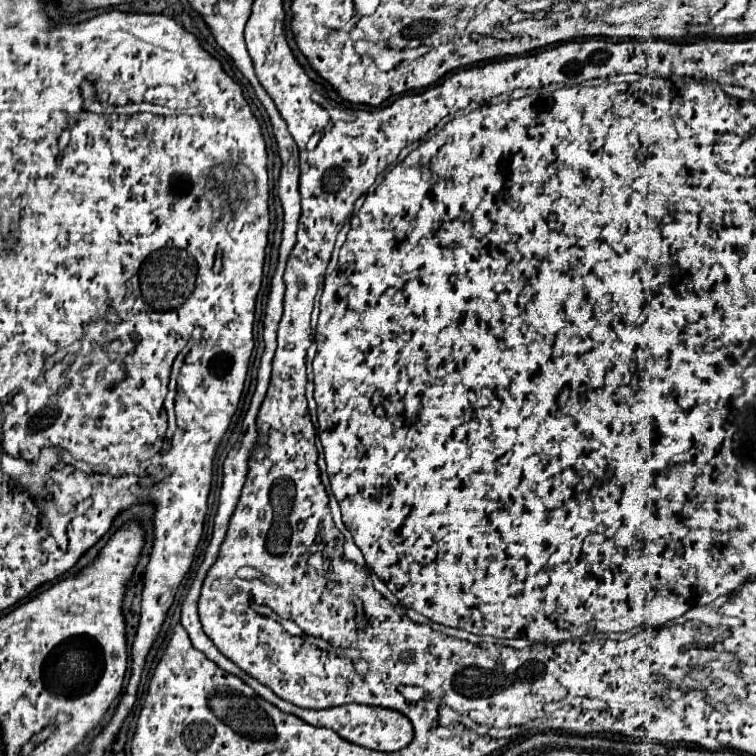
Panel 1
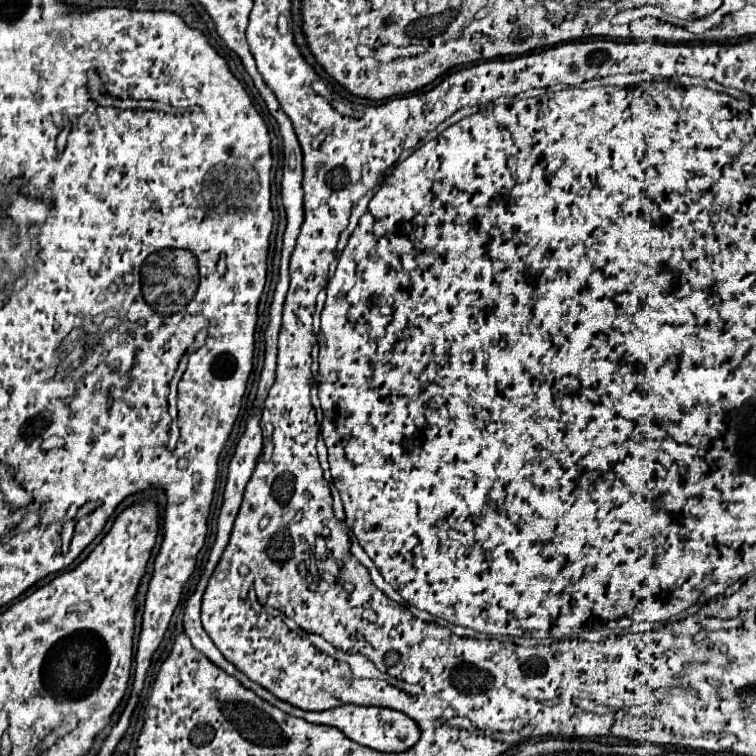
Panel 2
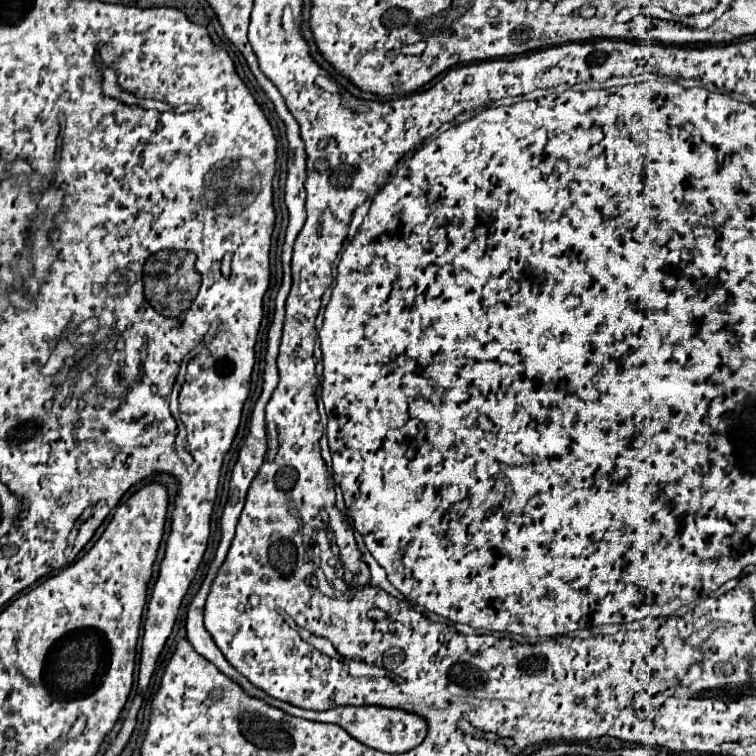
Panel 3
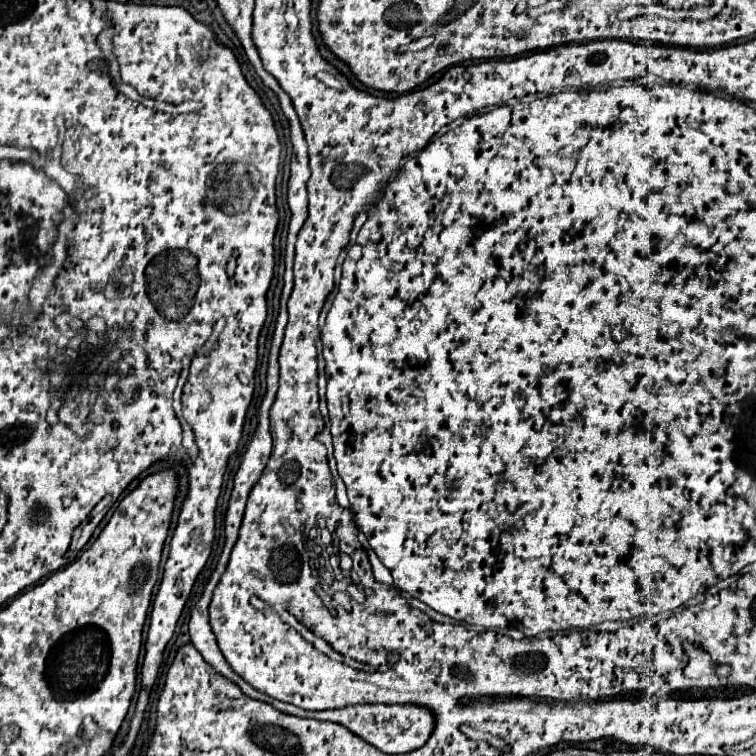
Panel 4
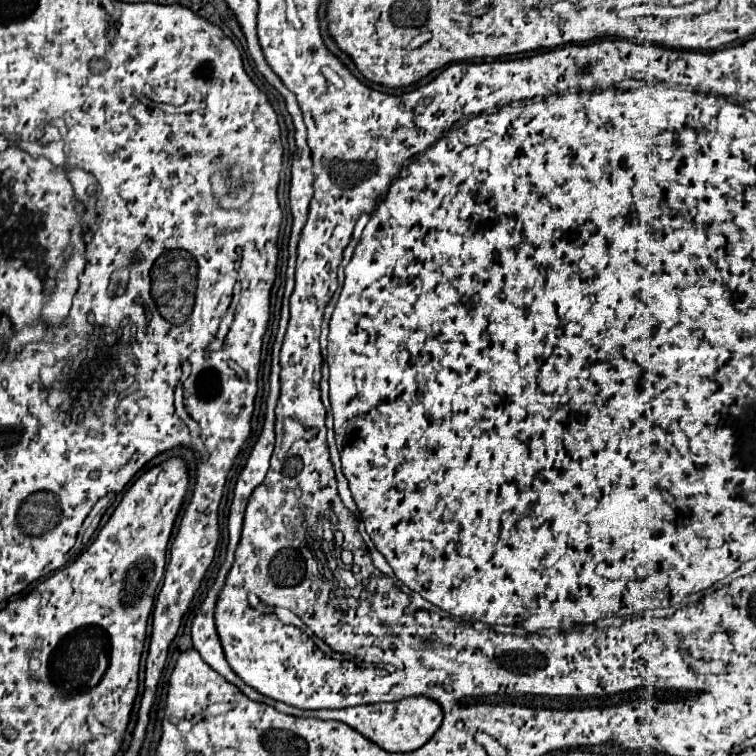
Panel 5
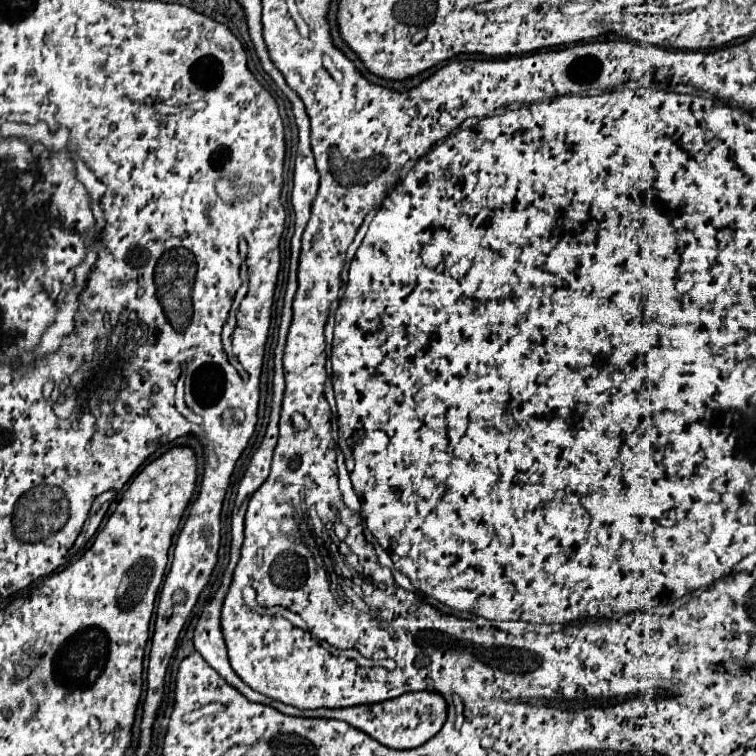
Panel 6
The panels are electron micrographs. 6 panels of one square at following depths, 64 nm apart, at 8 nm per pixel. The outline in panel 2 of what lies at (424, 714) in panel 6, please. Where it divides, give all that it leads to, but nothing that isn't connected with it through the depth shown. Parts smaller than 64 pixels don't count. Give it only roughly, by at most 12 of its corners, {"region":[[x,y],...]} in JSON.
{"region":[[338,706],[290,716],[336,726],[350,740],[380,752],[406,752],[420,726],[404,712]]}

